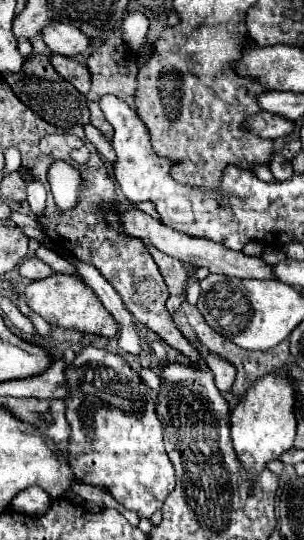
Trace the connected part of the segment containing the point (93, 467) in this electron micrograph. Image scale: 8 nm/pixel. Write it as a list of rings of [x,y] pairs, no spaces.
[[[84,348],[66,372],[70,396],[66,398],[66,420],[72,428],[68,444],[70,468],[78,482],[106,488],[124,508],[138,510],[140,517],[150,518],[162,508],[166,496],[176,486],[174,466],[162,444],[162,422],[156,418],[154,400],[148,386],[126,364],[124,358],[98,348]]]

